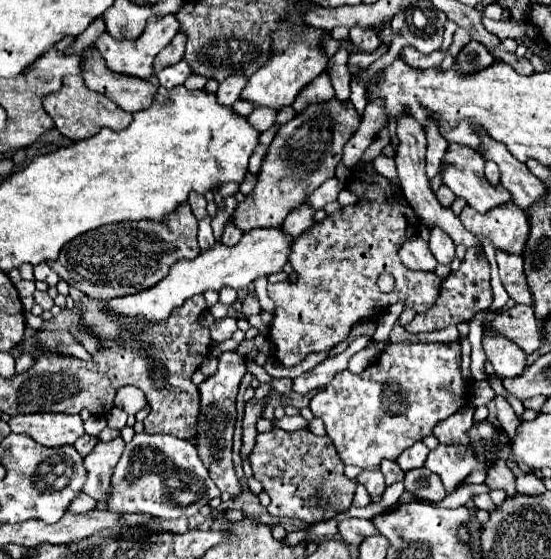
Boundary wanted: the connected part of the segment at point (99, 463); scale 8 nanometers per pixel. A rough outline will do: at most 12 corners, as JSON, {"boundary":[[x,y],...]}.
{"boundary":[[121,438],[99,442],[83,458],[83,492],[95,502],[111,494],[123,454]]}

